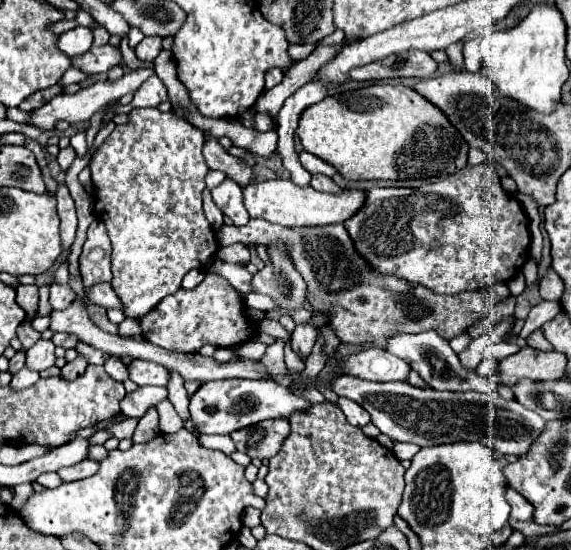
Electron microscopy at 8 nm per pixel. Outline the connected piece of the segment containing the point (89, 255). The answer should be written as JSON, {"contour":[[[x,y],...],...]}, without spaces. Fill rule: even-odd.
{"contour":[[[95,220],[89,226],[79,264],[85,280],[85,290],[99,282],[111,282],[111,240],[103,222]]]}

